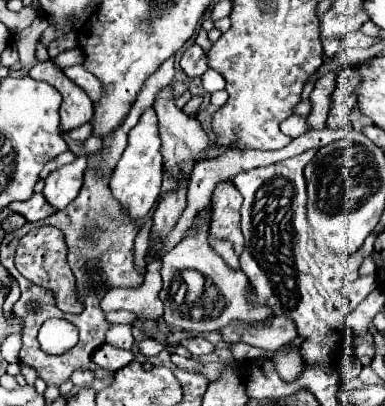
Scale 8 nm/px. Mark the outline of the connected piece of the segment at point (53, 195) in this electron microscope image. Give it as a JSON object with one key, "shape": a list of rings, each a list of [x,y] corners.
{"shape":[[[81,155],[81,159],[77,157],[77,161],[49,173],[49,177],[45,179],[43,195],[55,211],[65,209],[79,195],[85,167],[87,167],[87,161],[85,161],[85,155]]]}

